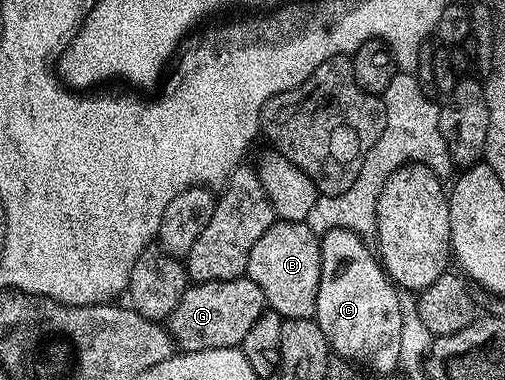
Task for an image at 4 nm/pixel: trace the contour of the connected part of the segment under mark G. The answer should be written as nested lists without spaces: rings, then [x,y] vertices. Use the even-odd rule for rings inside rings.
[[[247,276],[219,282],[196,282],[187,285],[184,296],[180,296],[180,304],[171,312],[169,334],[182,352],[241,347],[254,323],[260,321],[267,310],[264,292]]]

